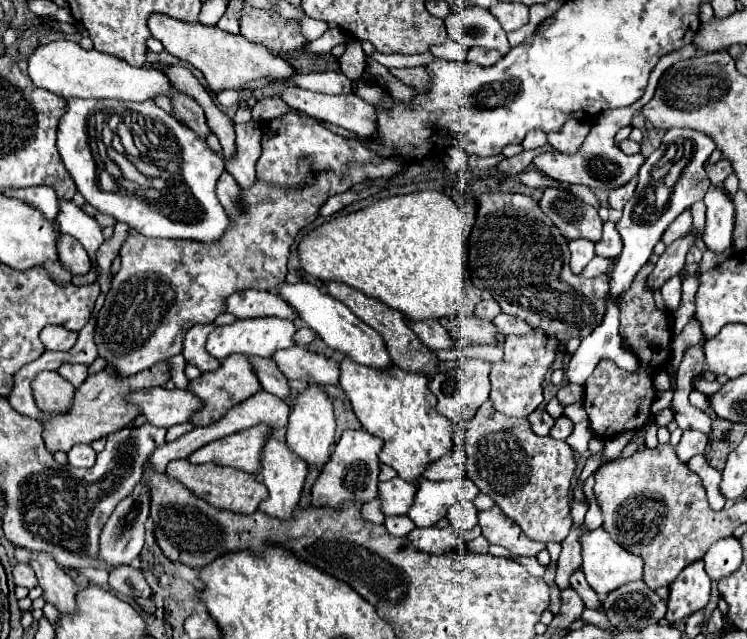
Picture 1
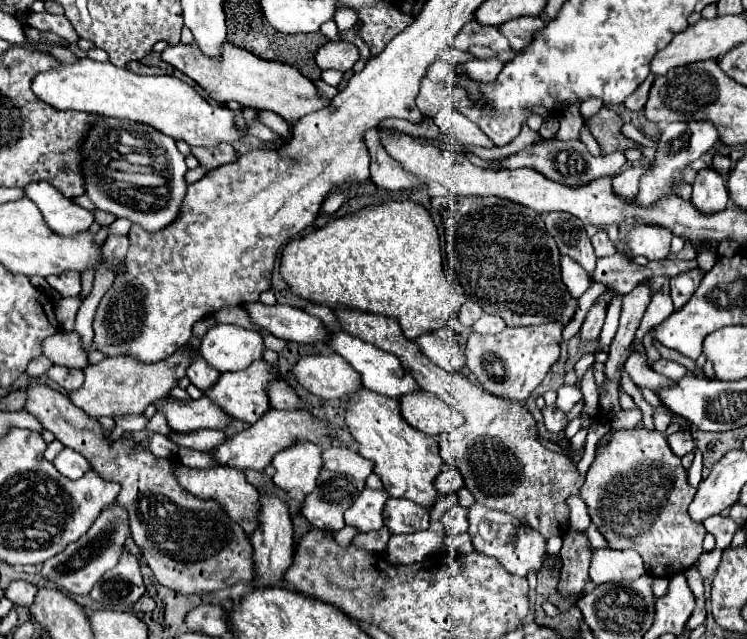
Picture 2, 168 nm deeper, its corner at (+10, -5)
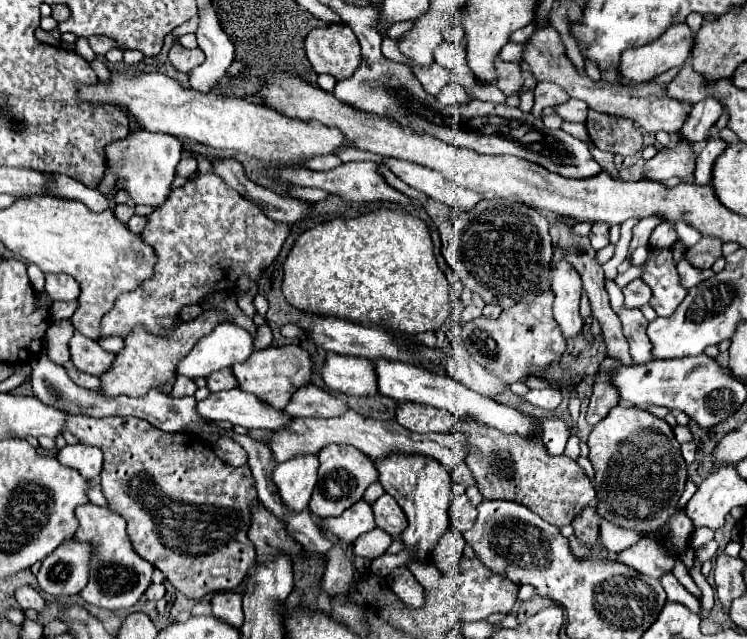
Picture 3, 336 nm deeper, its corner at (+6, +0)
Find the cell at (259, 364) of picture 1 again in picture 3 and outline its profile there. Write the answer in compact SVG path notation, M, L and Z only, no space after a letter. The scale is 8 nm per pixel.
M304 384L294 392L292 400L286 404L284 412L288 416L320 416L320 418L330 418L330 416L340 416L340 412L348 410L348 406L340 400L334 398L330 392L314 386L314 384Z

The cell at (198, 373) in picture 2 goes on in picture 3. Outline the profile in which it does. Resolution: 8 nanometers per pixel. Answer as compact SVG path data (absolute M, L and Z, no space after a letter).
M226 368L226 370L218 370L218 372L212 372L210 376L206 376L206 382L208 382L208 390L210 390L210 392L232 390L232 388L236 386L234 374L232 374L230 368Z

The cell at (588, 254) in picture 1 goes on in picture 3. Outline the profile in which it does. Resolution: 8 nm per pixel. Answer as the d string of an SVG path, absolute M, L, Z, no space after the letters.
M566 260L556 262L552 272L552 292L556 296L554 316L558 318L558 324L566 340L576 336L582 330L582 318L580 318L582 290L584 290L584 284L578 270Z

